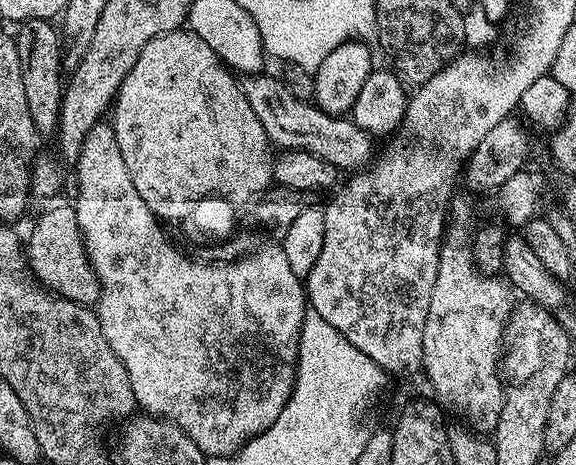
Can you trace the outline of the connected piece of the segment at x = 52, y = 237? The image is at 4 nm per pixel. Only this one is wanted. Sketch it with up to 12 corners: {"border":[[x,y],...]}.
{"border":[[71,203],[36,220],[29,269],[49,292],[95,305],[100,283]]}

